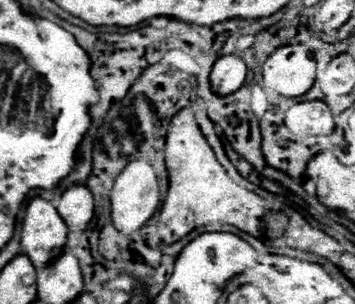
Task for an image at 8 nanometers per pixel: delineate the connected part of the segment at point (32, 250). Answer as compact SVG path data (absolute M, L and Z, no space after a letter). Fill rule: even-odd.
M32 197L22 221L20 243L34 265L40 267L56 257L66 245L66 235L68 227L64 227L64 219L60 219L56 207L42 197Z

